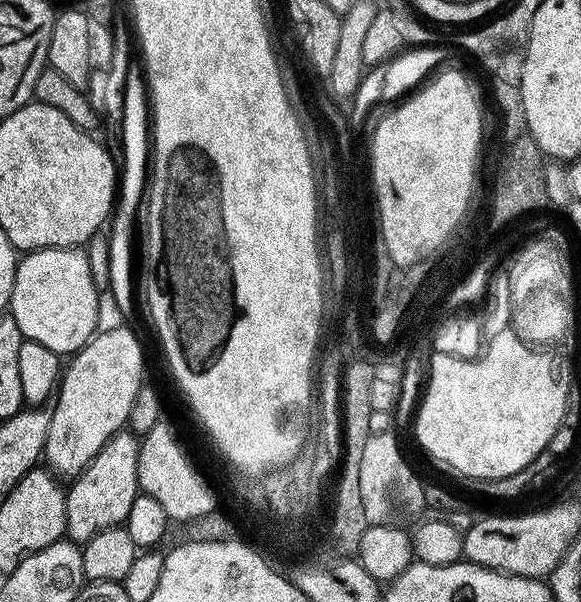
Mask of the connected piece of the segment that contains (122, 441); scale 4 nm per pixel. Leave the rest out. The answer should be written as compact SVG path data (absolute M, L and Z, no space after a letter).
M131 431L115 433L106 447L94 455L80 476L66 489L66 537L67 540L83 543L94 539L100 531L115 525L123 526L130 515L130 507L140 493L138 483L138 451L140 441Z

